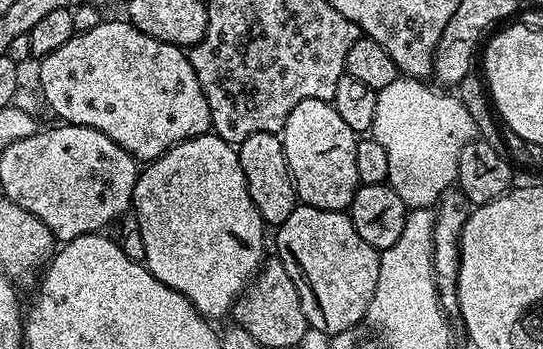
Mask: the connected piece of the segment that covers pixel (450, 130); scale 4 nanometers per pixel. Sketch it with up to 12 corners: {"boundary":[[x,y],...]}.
{"boundary":[[400,76],[370,134],[402,203],[432,208],[476,121],[458,96]]}

